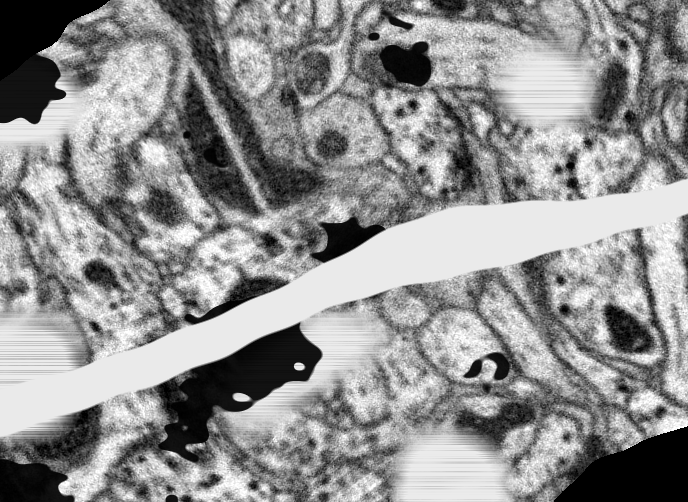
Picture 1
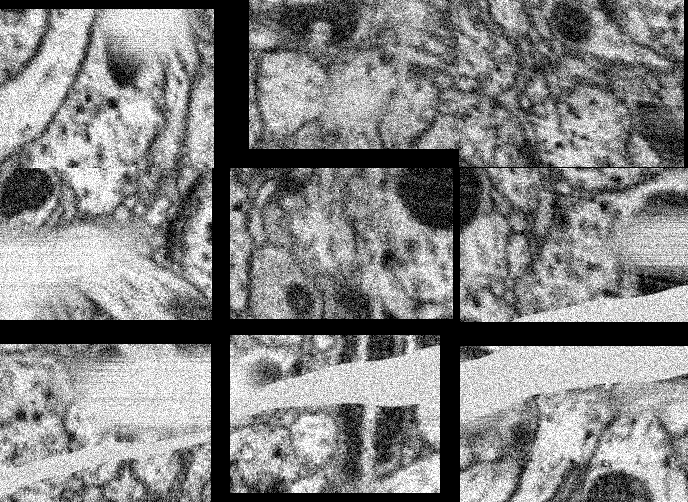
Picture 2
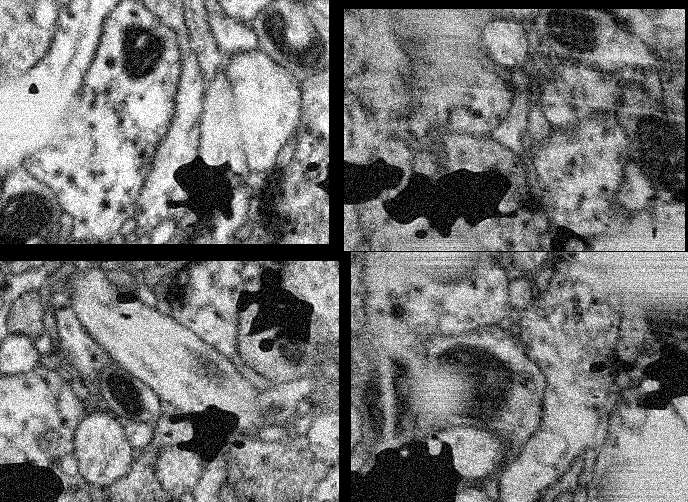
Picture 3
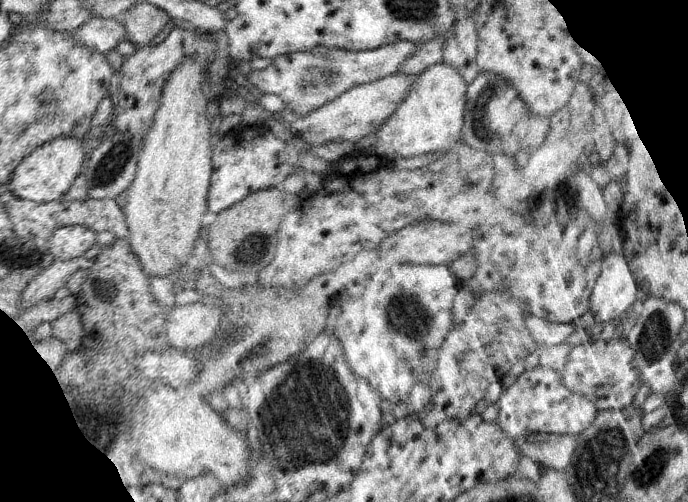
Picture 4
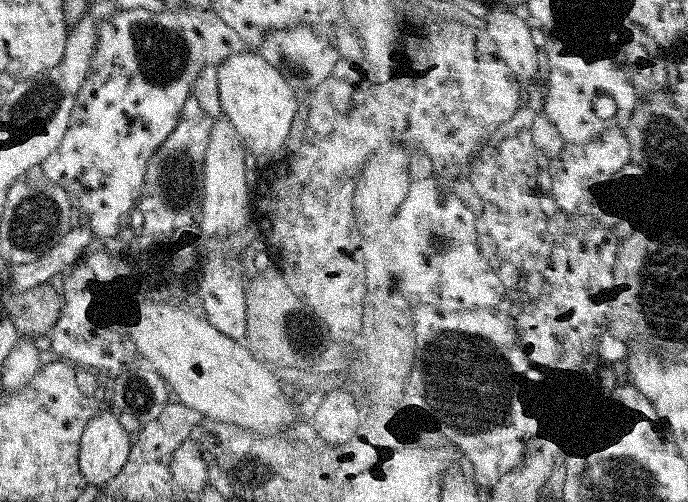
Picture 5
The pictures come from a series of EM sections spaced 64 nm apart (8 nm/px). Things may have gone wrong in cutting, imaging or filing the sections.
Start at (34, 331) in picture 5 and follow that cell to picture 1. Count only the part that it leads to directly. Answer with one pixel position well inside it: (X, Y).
(566, 21)

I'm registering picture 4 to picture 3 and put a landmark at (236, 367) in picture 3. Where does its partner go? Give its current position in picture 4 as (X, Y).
(202, 223)

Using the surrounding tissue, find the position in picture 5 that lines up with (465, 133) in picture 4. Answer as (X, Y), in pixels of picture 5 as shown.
(300, 85)

